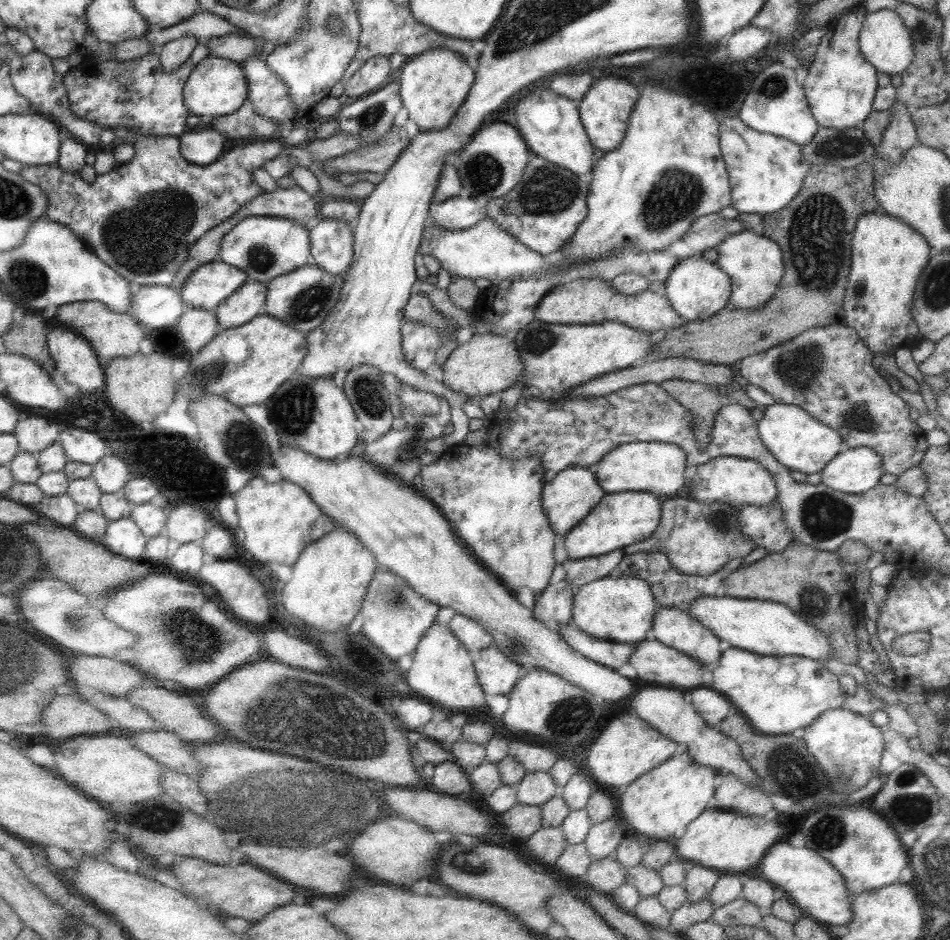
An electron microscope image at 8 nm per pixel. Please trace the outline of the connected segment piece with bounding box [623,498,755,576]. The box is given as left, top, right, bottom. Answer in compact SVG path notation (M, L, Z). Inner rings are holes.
M672 498L661 504L661 519L650 538L623 549L625 556L634 553L663 552L670 564L682 574L710 576L727 565L729 560L744 558L755 544L745 537L737 523L737 507L725 502L698 502L688 498ZM674 514L684 514L684 522L676 525Z

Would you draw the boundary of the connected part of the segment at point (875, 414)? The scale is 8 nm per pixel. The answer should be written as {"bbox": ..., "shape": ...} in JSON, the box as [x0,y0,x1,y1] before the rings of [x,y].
{"bbox":[739,323,929,476],"shape":[[[832,323],[805,330],[765,352],[743,358],[739,361],[740,376],[754,386],[760,386],[776,403],[802,407],[826,426],[833,427],[842,435],[841,451],[860,446],[874,449],[881,458],[883,474],[898,476],[909,468],[921,466],[929,444],[926,442],[926,432],[910,418],[909,406],[892,391],[886,378],[877,371],[873,358],[875,354],[854,330],[842,323]]]}

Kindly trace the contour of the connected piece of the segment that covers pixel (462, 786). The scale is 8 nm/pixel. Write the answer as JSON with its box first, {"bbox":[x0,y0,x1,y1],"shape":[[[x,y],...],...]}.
{"bbox":[432,761,471,796],"shape":[[[446,761],[434,767],[432,786],[439,793],[460,796],[471,788],[471,782],[467,772],[453,761]]]}

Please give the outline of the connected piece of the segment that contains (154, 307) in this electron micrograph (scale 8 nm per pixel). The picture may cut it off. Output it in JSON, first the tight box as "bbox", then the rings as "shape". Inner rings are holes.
{"bbox":[128,285,187,329],"shape":[[[161,285],[141,286],[133,295],[128,312],[146,329],[165,328],[176,324],[187,309],[180,293]]]}

